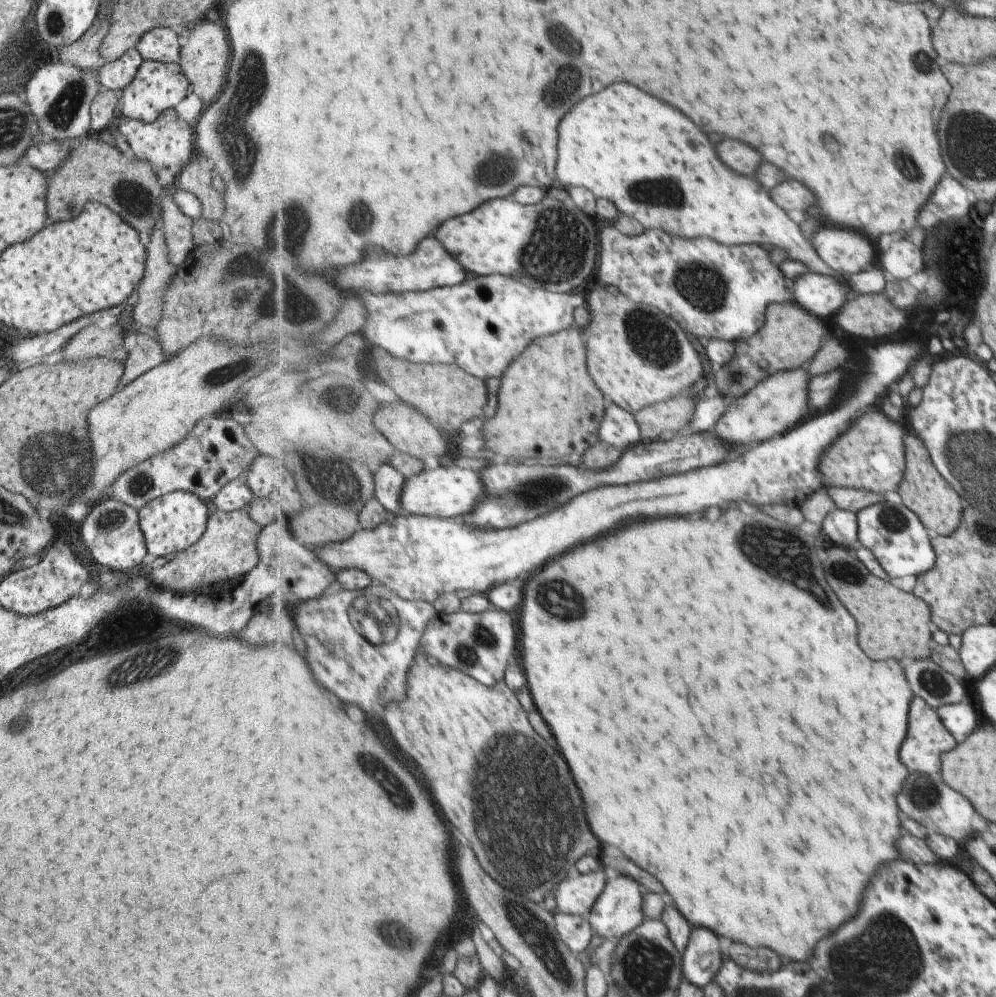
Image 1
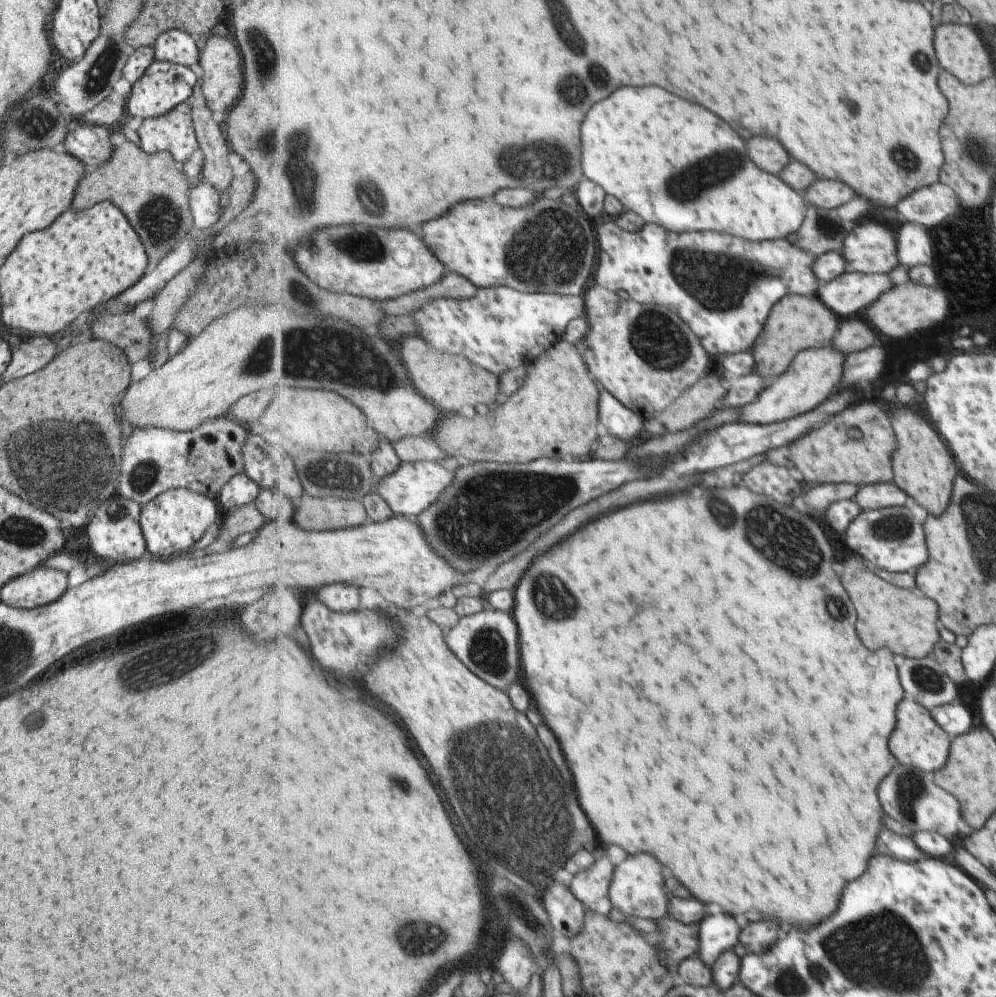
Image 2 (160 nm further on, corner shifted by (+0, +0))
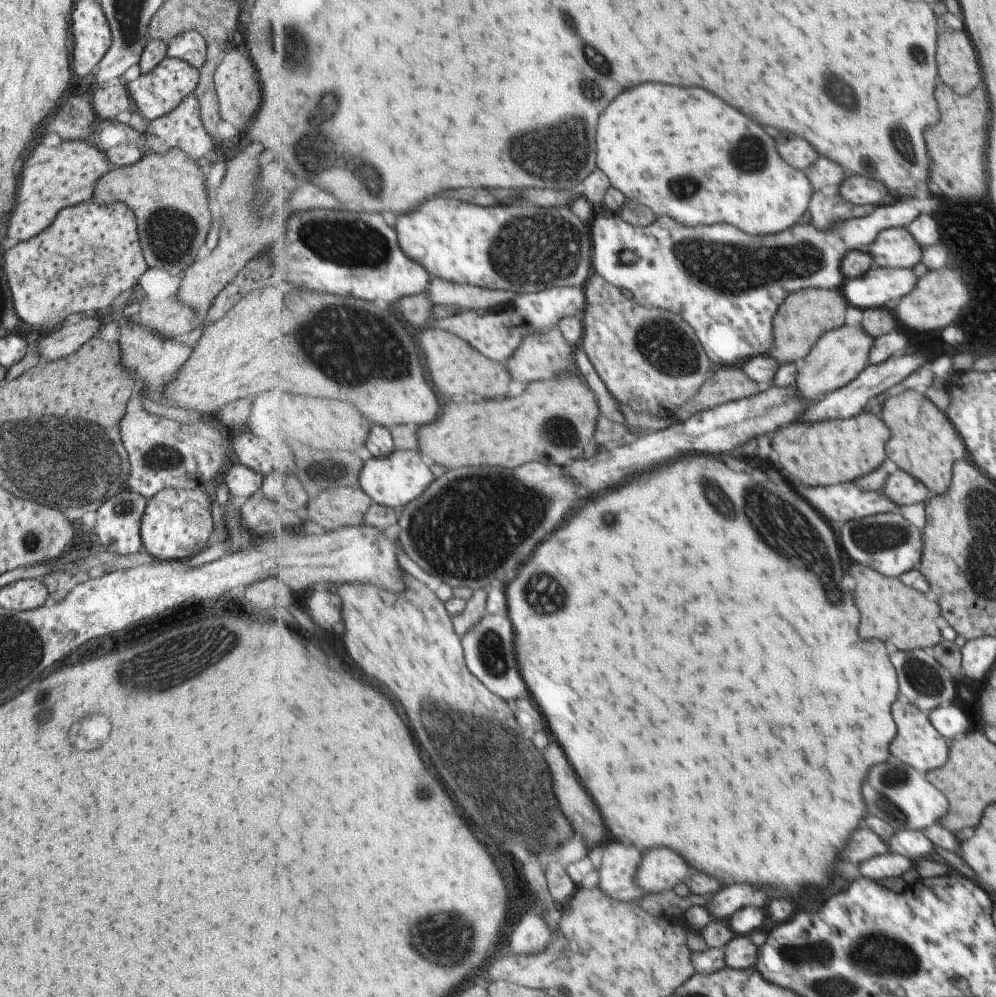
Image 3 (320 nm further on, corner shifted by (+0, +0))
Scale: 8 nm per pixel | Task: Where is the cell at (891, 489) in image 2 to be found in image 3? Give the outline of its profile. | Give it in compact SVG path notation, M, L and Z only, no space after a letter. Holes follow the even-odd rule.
M897 468L888 476L883 494L899 506L911 506L919 502L928 502L933 492L923 481Z

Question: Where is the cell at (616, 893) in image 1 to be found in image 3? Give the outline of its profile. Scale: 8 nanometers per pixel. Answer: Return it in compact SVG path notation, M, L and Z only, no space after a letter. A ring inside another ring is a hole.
M655 848L644 859L638 872L638 883L648 893L673 890L691 874L691 864L671 848Z

